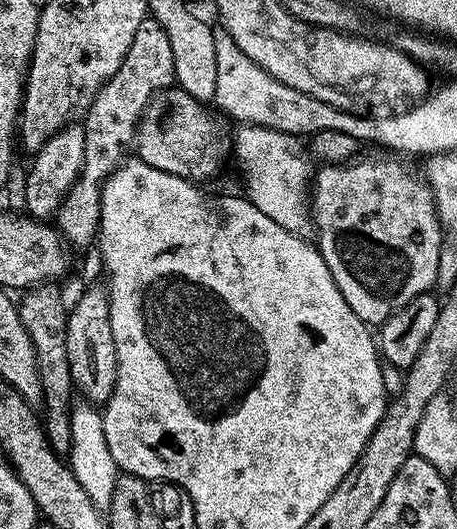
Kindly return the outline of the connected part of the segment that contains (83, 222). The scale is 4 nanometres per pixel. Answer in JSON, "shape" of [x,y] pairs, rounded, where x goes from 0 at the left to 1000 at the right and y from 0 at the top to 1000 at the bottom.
{"shape":[[[339,38],[304,43],[295,74],[265,113],[263,127],[234,149],[234,157],[204,181],[184,208],[182,316],[129,399],[120,406],[120,431],[153,465],[186,474],[206,461],[221,437],[221,363],[230,340],[276,302],[293,272],[302,236],[330,189],[354,170],[381,159],[383,117],[376,112],[372,76],[363,59]]]}

